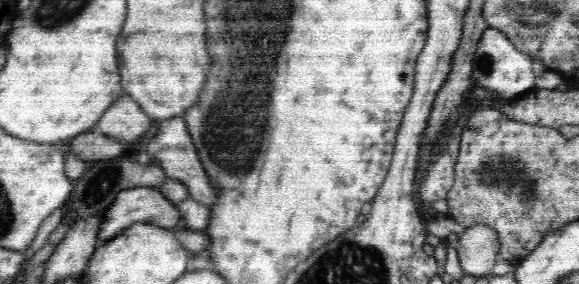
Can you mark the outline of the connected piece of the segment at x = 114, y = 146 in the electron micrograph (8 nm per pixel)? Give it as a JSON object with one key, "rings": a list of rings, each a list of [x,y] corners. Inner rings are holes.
{"rings":[[[90,130],[76,135],[67,143],[71,150],[80,160],[101,161],[104,159],[117,158],[123,151],[123,143],[115,138],[106,136],[98,130]]]}

